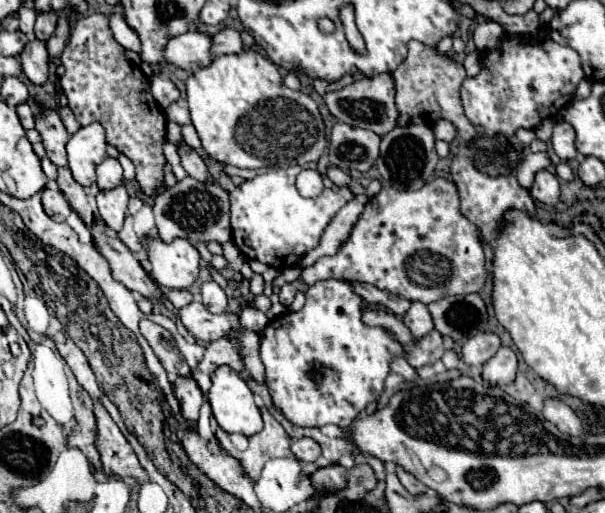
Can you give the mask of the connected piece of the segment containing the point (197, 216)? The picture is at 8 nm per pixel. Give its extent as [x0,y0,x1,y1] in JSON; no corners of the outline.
[154,176,232,244]

